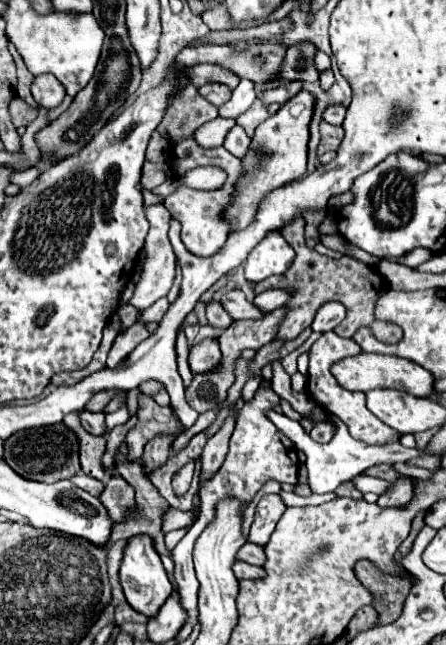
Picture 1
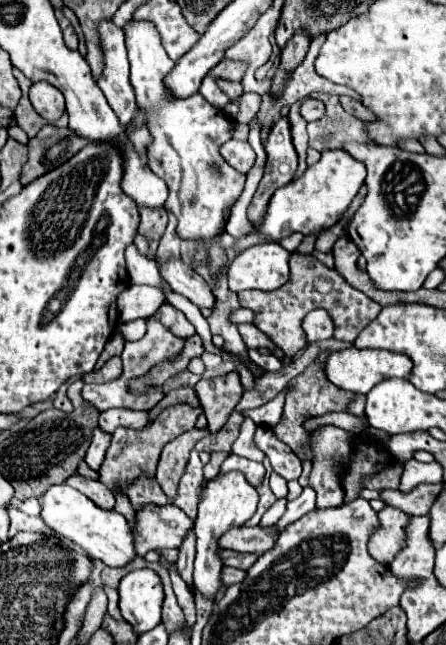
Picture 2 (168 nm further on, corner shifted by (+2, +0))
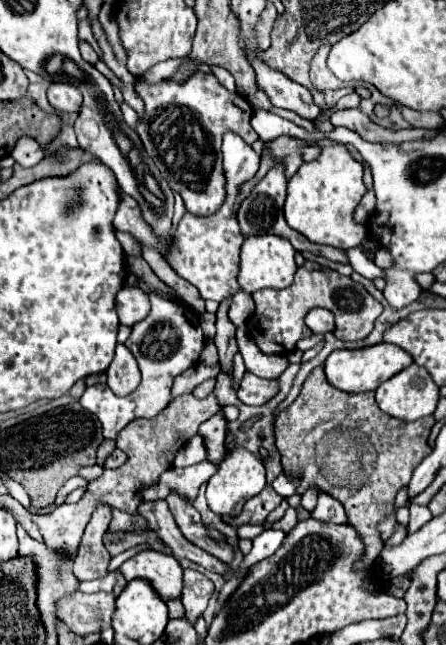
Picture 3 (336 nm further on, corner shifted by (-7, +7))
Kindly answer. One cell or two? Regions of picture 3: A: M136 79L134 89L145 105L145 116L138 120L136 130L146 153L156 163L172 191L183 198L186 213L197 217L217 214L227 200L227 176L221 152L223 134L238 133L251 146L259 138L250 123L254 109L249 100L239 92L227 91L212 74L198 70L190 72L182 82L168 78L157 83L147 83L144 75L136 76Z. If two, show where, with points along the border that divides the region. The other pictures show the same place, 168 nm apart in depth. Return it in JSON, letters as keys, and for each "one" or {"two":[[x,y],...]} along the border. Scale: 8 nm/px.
{"A":"one"}

